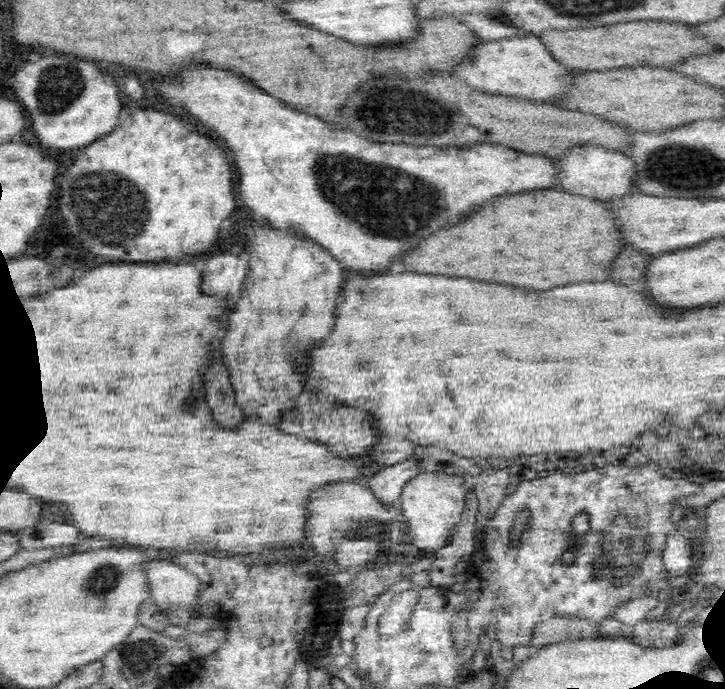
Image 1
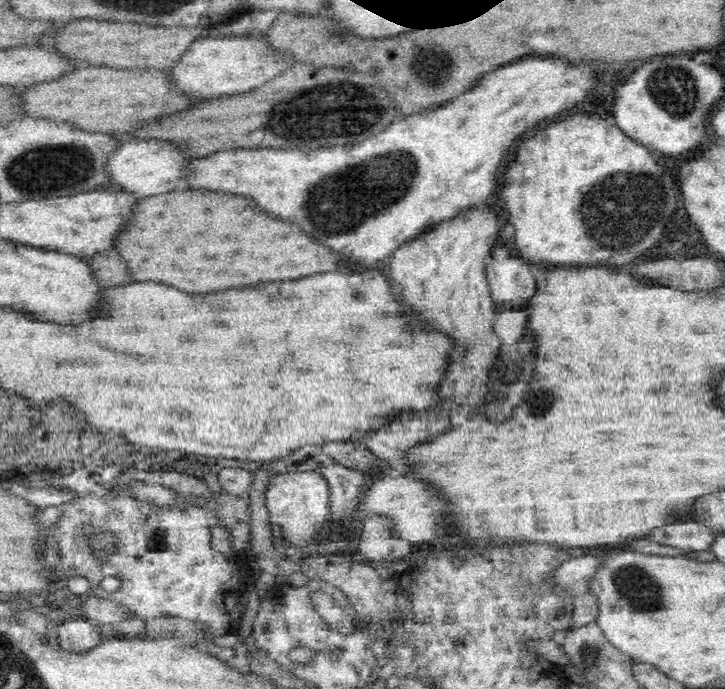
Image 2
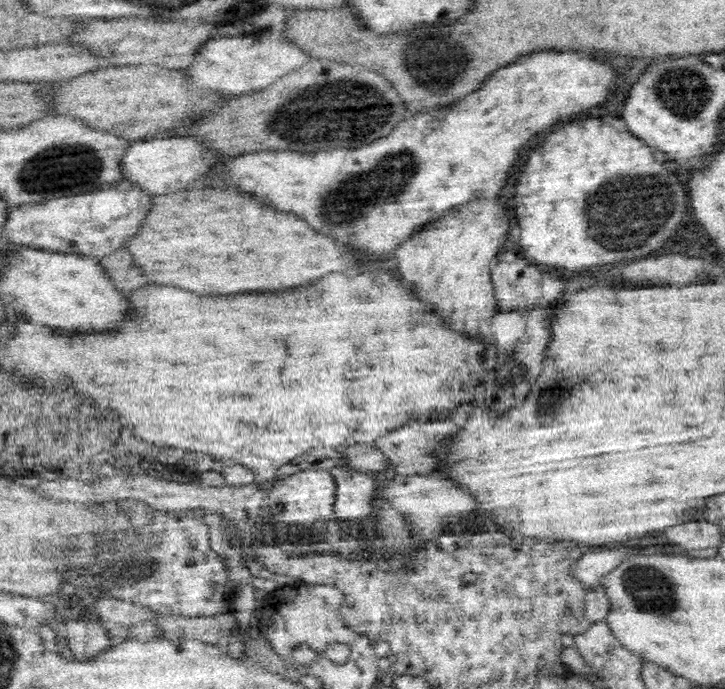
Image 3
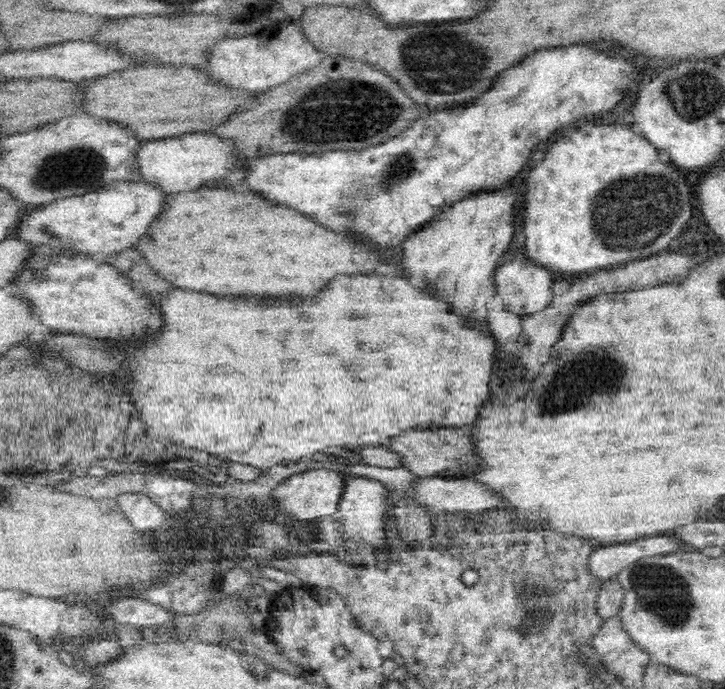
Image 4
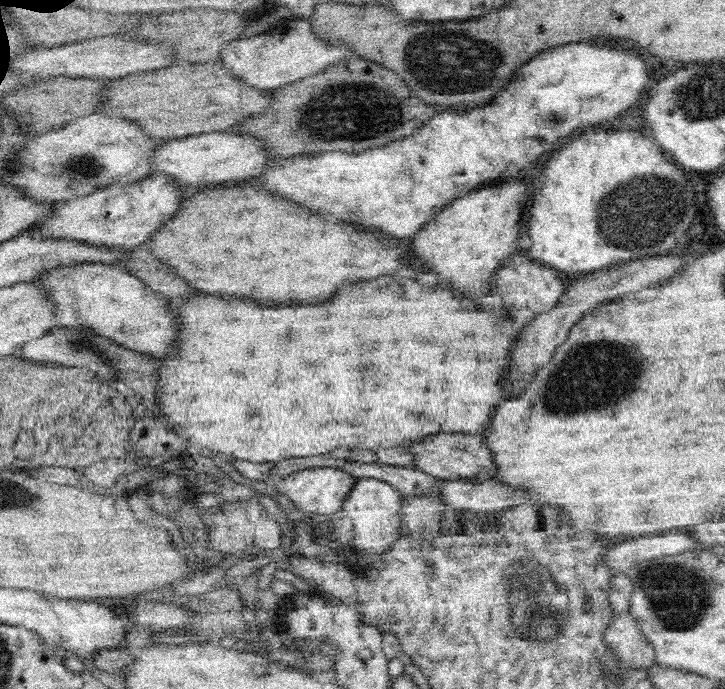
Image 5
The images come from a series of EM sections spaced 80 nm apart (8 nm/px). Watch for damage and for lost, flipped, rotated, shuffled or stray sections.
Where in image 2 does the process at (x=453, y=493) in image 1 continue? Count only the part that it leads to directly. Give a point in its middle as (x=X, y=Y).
(x=297, y=501)

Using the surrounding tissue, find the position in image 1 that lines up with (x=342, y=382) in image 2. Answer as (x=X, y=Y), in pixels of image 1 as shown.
(x=382, y=382)

